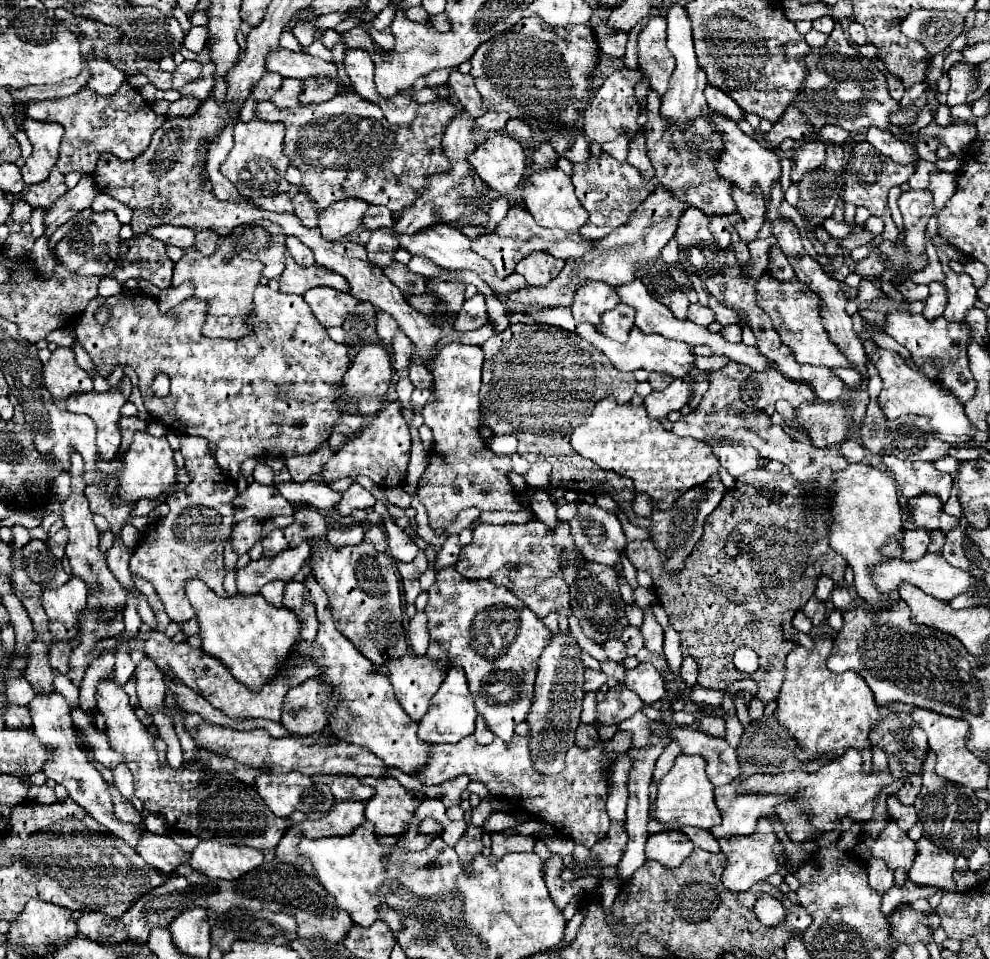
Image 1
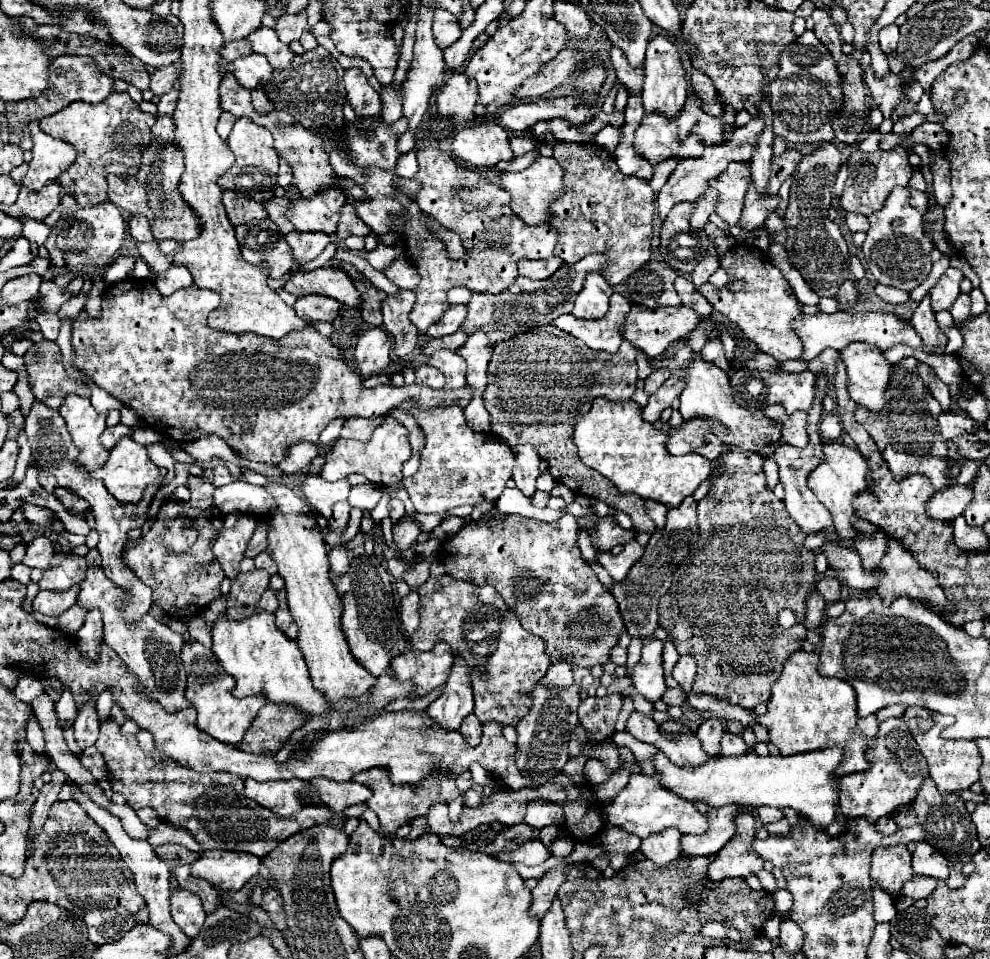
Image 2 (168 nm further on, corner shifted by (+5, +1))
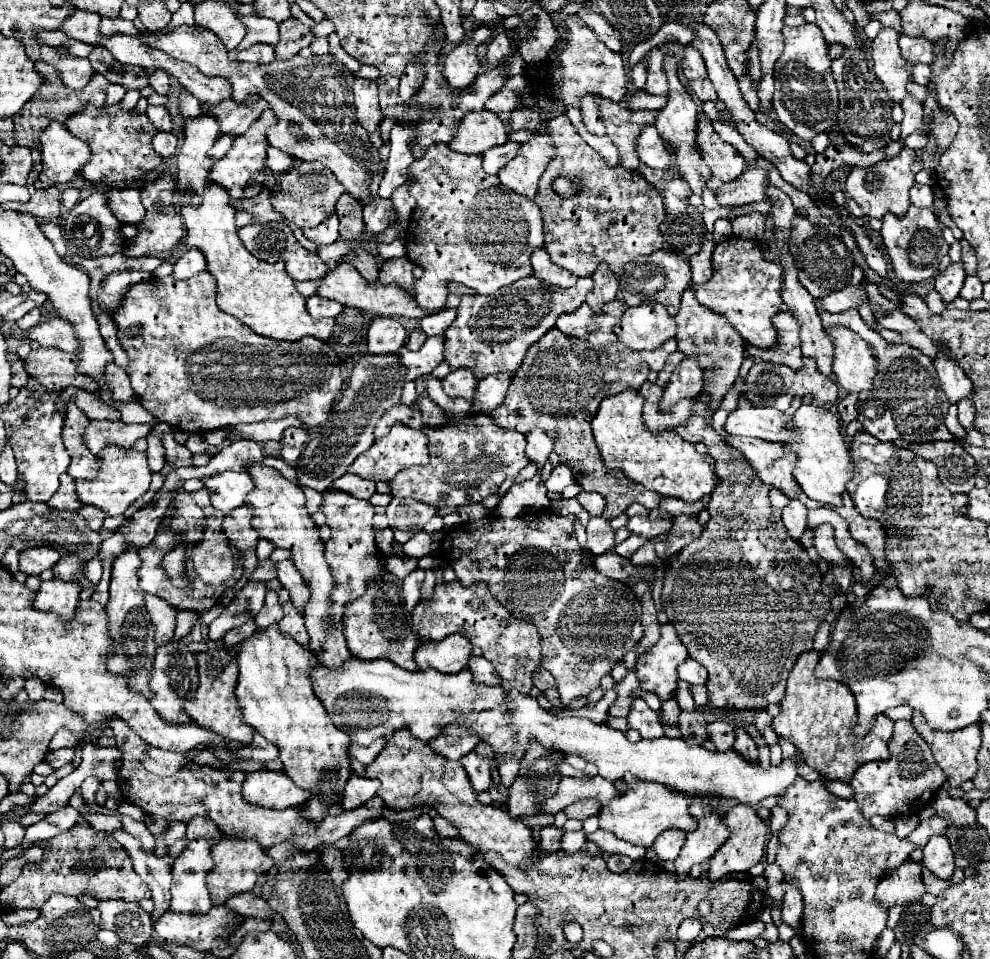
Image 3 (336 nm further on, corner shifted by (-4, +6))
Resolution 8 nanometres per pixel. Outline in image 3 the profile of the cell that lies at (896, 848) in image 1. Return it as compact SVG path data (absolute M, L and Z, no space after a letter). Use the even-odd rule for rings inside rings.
M904 861L900 867L884 873L876 887L878 903L884 907L892 905L910 905L922 899L924 883L922 883L922 865L918 861Z

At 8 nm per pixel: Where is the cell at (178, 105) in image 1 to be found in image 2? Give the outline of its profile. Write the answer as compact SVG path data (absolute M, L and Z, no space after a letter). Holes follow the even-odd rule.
M159 116L155 126L153 126L153 134L161 140L173 140L173 134L175 134L175 124L173 124L173 118L169 116Z

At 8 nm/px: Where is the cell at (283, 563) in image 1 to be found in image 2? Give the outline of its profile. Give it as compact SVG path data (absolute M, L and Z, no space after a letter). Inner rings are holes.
M253 570L253 572L241 572L233 584L231 594L227 598L227 616L231 620L243 620L255 612L257 600L267 590L269 578L265 570Z

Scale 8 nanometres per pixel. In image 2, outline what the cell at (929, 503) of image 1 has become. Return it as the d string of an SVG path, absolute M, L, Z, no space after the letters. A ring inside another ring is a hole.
M967 486L945 488L943 492L937 492L929 498L927 512L933 520L951 522L951 520L955 520L957 516L963 514L969 500L973 500L973 490L967 488Z

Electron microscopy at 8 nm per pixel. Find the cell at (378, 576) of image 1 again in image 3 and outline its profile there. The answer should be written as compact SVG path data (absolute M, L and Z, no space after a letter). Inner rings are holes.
M384 571L380 581L370 581L368 589L362 597L350 601L344 607L344 637L348 643L348 649L352 651L354 657L362 661L376 661L376 659L386 659L396 663L402 669L416 671L416 663L412 659L416 647L420 645L420 639L414 635L402 603L400 603L400 589L398 581L390 571Z

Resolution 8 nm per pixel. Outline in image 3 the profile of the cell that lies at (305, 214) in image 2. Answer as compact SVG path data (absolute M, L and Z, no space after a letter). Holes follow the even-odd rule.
M298 161L288 173L276 179L276 187L272 189L272 205L278 213L282 213L290 223L294 223L300 229L316 227L324 219L336 213L336 201L344 193L344 187L334 179L334 173L320 163L306 163Z

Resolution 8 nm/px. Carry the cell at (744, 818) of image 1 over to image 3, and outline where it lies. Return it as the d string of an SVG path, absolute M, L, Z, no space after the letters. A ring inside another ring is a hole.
M692 799L690 803L690 813L700 821L700 827L688 833L686 843L674 861L678 875L688 875L692 865L710 859L730 837L728 827L722 823L722 815L708 807L710 805L706 805L702 799Z

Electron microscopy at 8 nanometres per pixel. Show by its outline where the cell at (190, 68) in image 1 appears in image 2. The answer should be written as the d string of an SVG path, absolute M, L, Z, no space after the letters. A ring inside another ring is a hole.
M173 64L171 66L161 66L151 74L149 90L157 96L163 96L175 86L175 82L177 82L177 68Z

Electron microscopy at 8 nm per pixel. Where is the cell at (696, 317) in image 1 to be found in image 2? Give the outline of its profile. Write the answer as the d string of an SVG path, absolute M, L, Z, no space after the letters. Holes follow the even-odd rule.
M633 306L631 312L625 316L625 322L621 326L621 336L625 340L629 340L635 348L643 350L647 356L655 358L661 352L665 352L665 348L679 340L681 336L685 336L687 332L691 332L697 326L699 318L691 308L679 306L679 308L657 308L657 310L649 310L645 306Z

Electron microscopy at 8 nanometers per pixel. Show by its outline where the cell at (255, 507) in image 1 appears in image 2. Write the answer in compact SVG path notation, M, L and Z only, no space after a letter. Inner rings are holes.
M231 482L215 488L213 504L223 512L245 512L245 514L265 514L271 506L271 496L263 486L253 486L249 482Z

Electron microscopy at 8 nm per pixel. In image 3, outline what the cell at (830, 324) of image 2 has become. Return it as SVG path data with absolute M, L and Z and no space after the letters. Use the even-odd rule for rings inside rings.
M780 311L774 315L774 327L778 327L778 347L772 349L756 349L746 347L750 355L756 355L764 361L772 361L778 365L788 365L792 369L802 367L802 351L800 351L800 321L790 311Z

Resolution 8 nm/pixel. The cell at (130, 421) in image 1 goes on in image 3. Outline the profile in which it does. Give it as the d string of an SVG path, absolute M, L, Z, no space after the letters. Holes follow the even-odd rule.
M92 421L86 431L86 445L90 451L98 453L102 447L108 445L120 445L120 447L132 447L140 437L148 437L152 431L152 425L126 425L122 421Z

